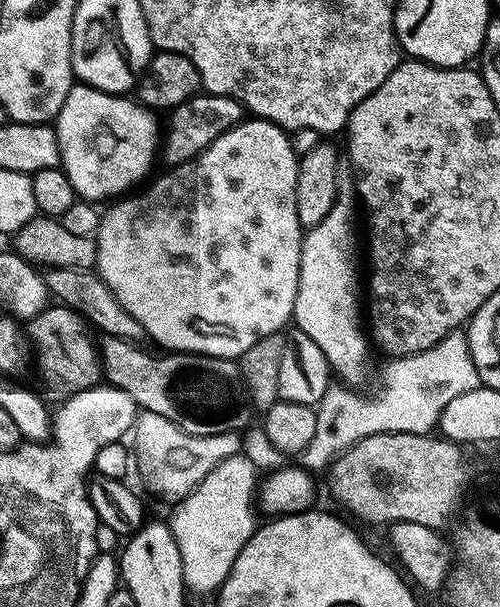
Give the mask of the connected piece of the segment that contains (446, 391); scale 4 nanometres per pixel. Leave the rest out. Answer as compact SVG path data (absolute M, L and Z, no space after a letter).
M464 334L446 337L435 349L391 363L383 377L383 401L353 395L344 386L334 386L316 408L318 432L301 456L302 468L319 475L330 470L336 459L366 438L381 434L429 435L438 430L441 415L463 393L482 386Z

